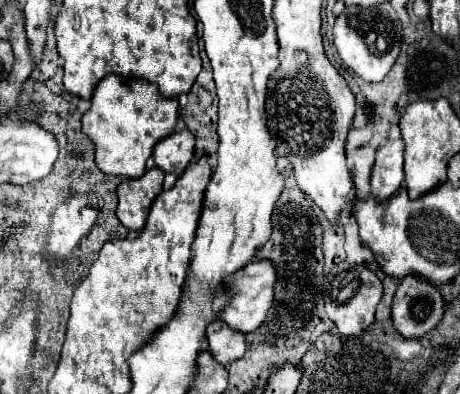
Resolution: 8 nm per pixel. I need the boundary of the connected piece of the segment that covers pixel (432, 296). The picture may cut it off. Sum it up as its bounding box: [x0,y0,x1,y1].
[392,276,444,338]

